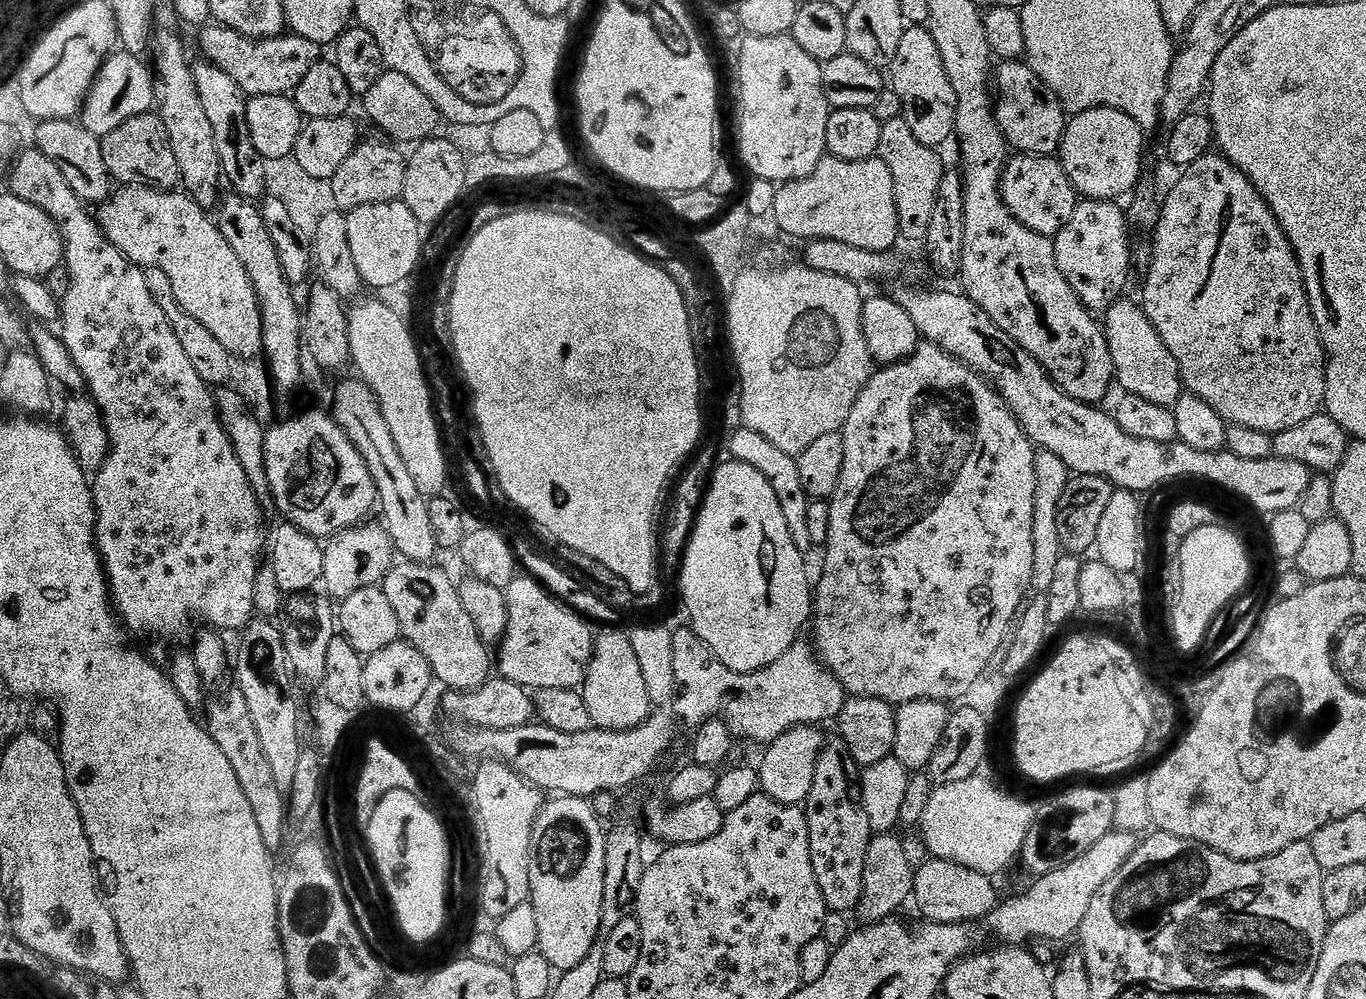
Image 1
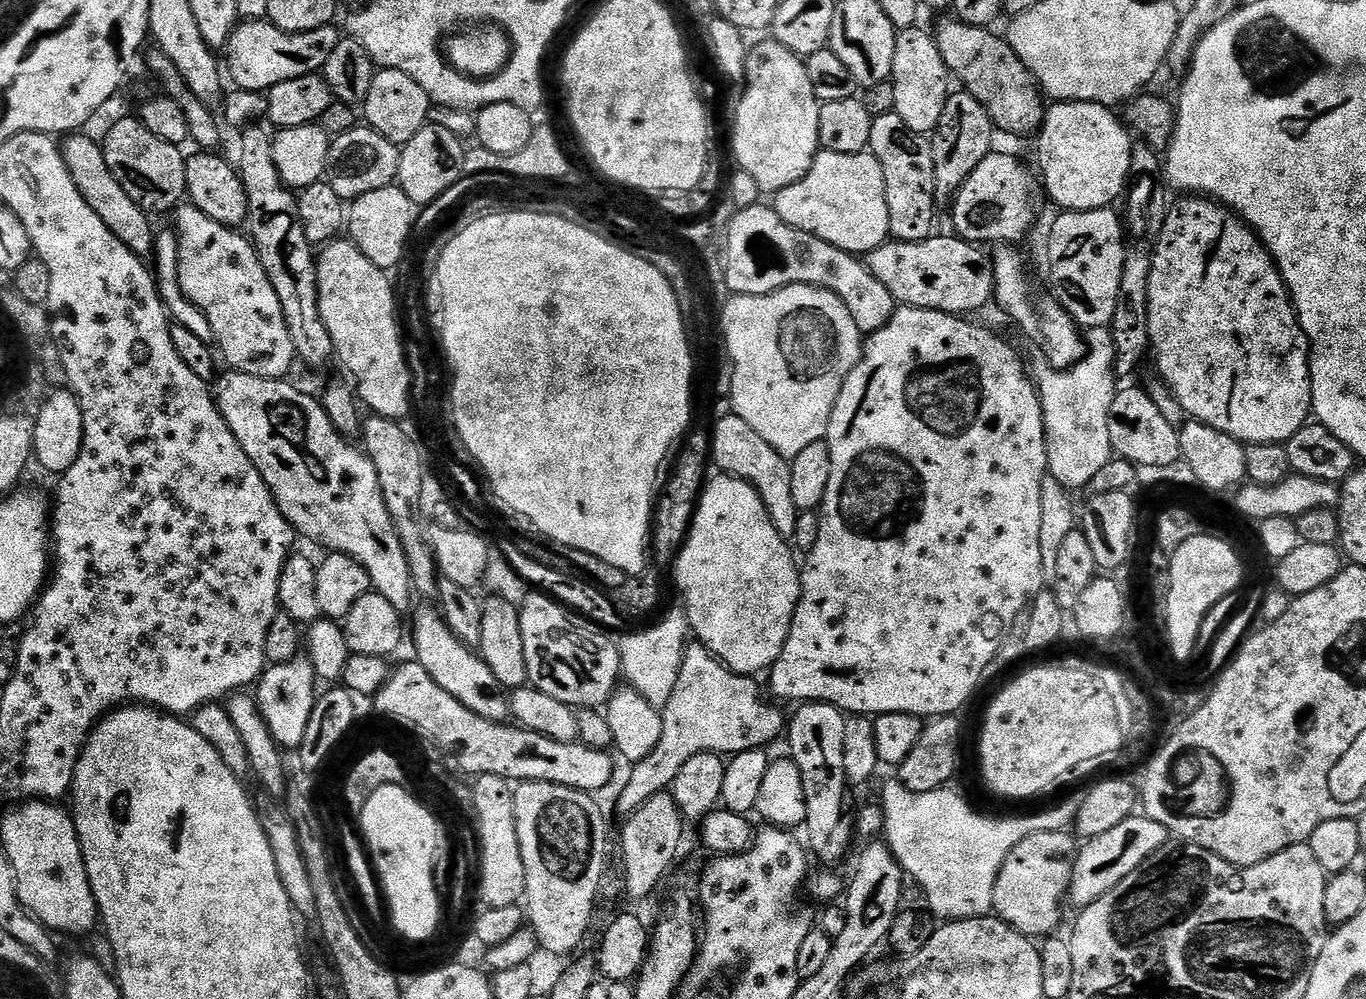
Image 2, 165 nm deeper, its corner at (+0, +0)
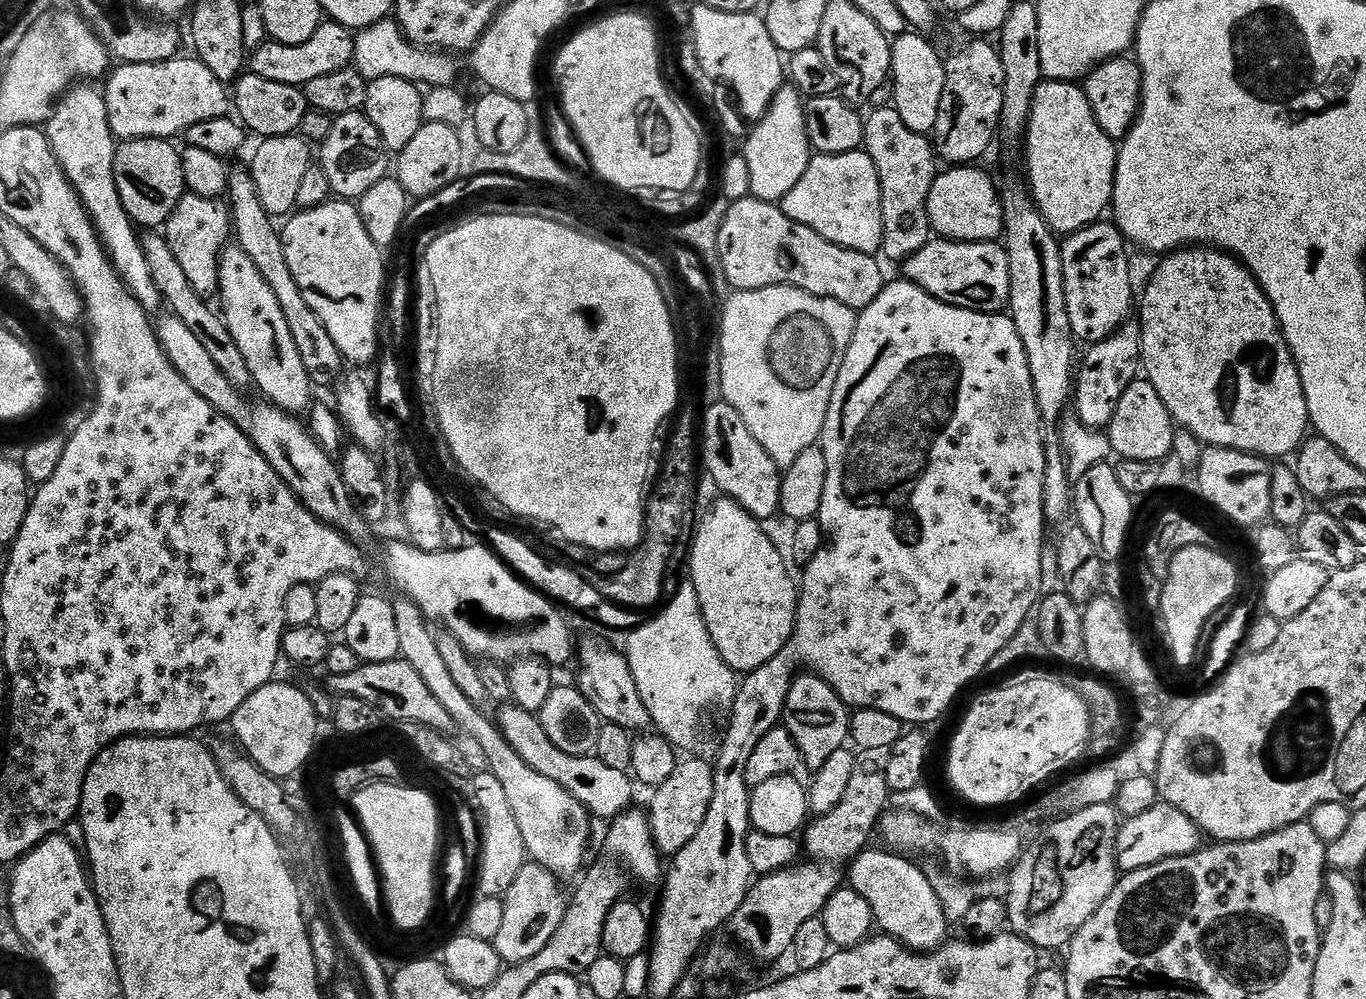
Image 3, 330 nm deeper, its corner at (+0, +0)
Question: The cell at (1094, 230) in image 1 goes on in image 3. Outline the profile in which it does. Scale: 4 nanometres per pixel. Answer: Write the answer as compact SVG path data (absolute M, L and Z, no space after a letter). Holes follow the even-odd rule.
M1097 222L1082 230L1072 233L1063 241L1062 270L1064 271L1064 289L1066 290L1066 310L1070 314L1072 335L1077 341L1091 346L1102 342L1120 330L1120 325L1129 319L1134 312L1134 296L1132 300L1132 268L1128 265L1129 245L1115 223Z

